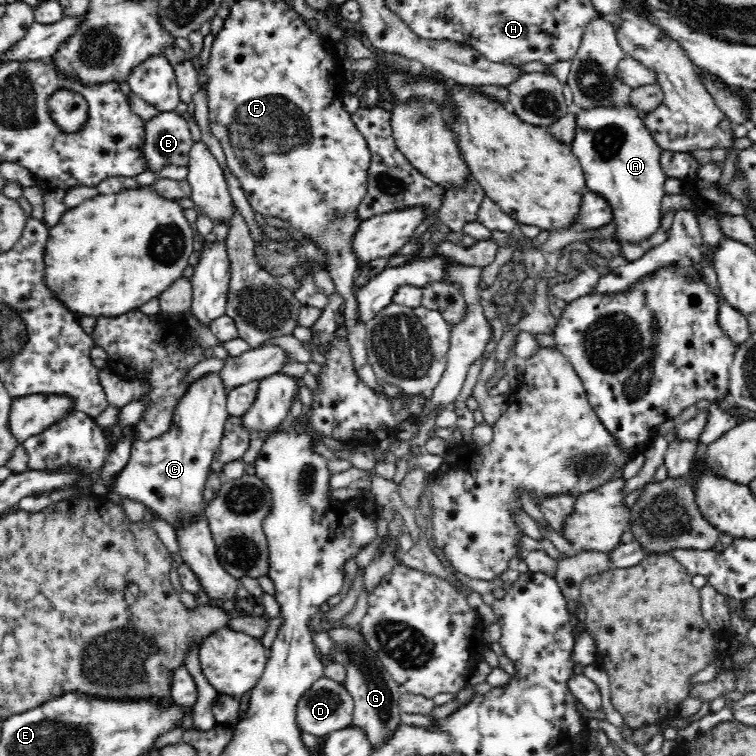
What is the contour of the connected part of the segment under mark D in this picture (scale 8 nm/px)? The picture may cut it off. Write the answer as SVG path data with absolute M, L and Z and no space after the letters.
M319 678L309 689L302 693L295 706L294 720L301 734L312 734L312 736L326 736L331 732L346 729L352 726L354 703L350 693L338 683L329 678Z

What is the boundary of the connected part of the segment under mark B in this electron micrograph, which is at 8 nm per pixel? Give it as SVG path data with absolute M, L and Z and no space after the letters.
M175 110L172 112L160 112L156 118L148 120L144 124L146 138L143 139L142 154L146 157L146 169L160 170L164 165L187 166L189 152L194 144L185 117Z

